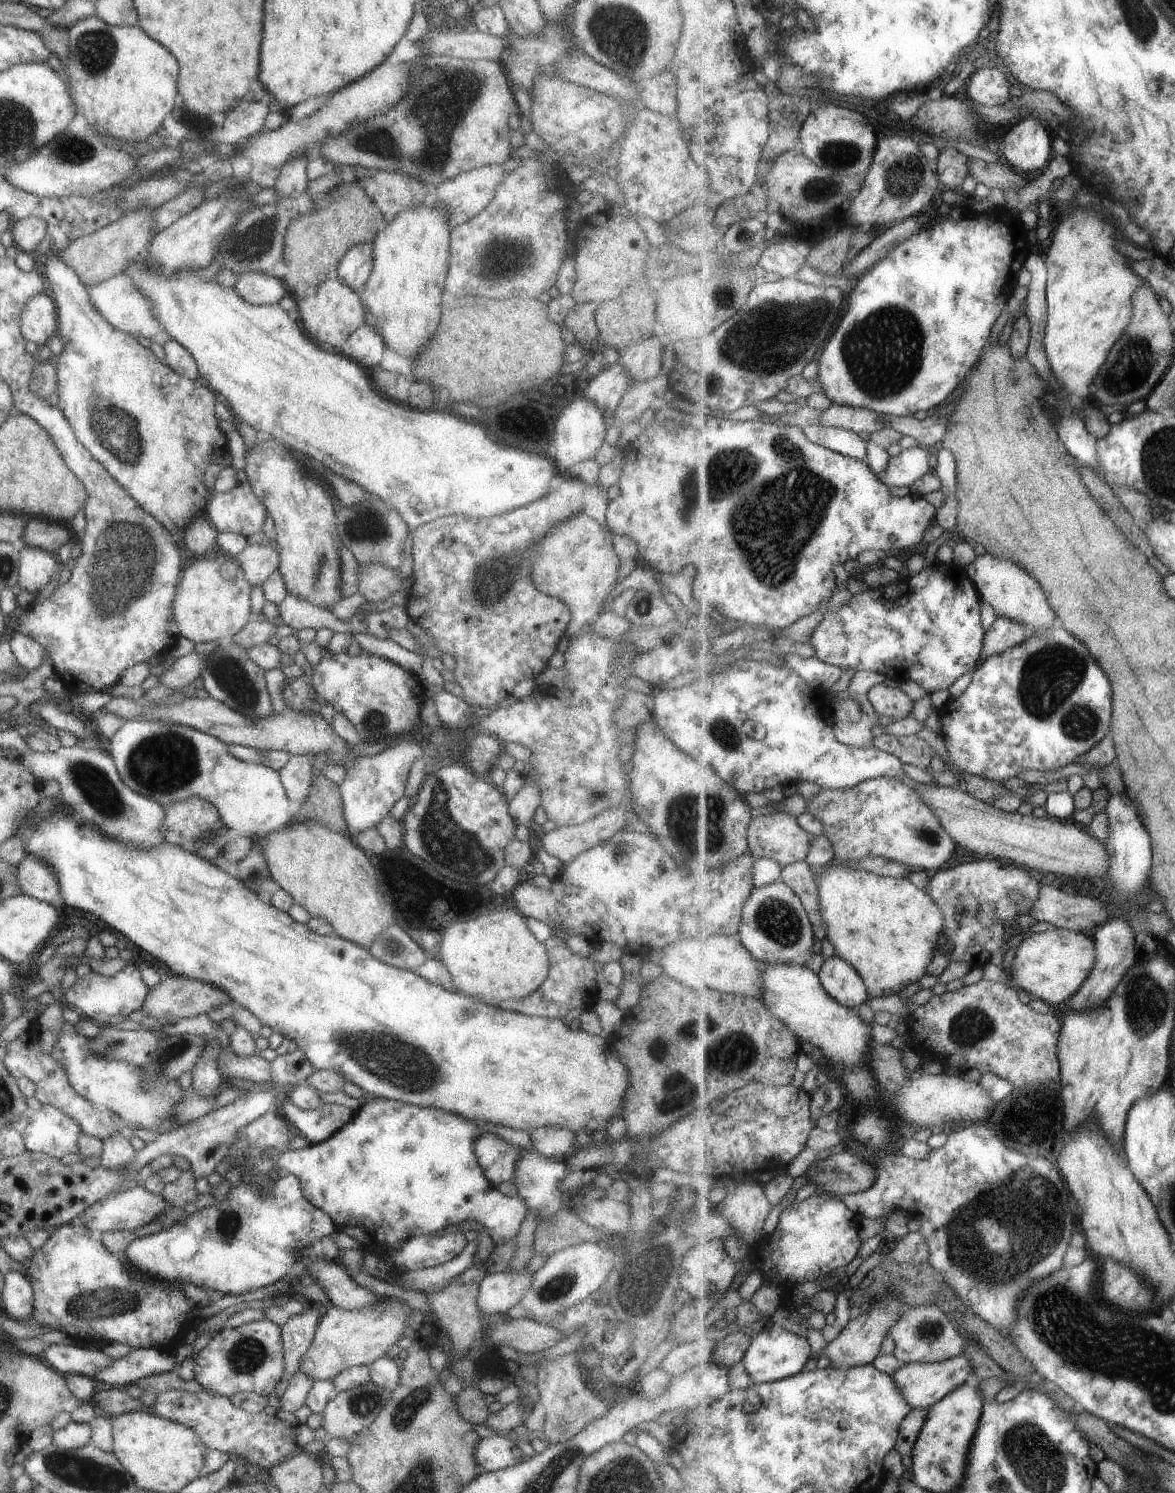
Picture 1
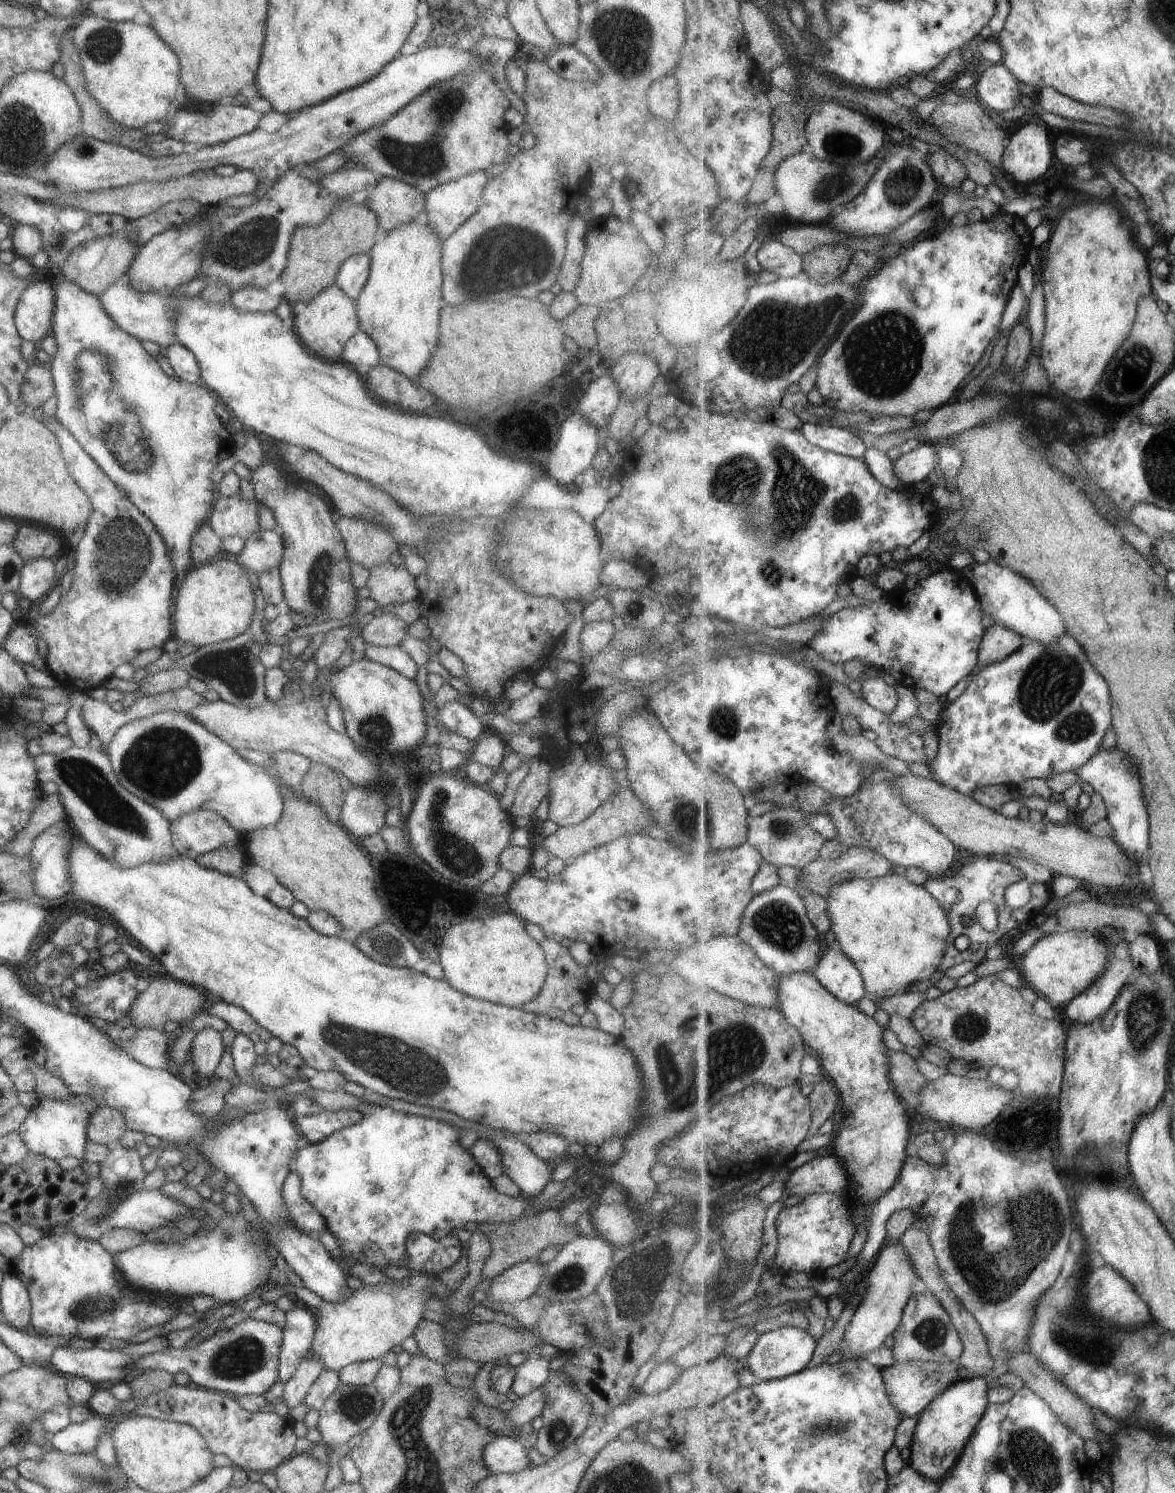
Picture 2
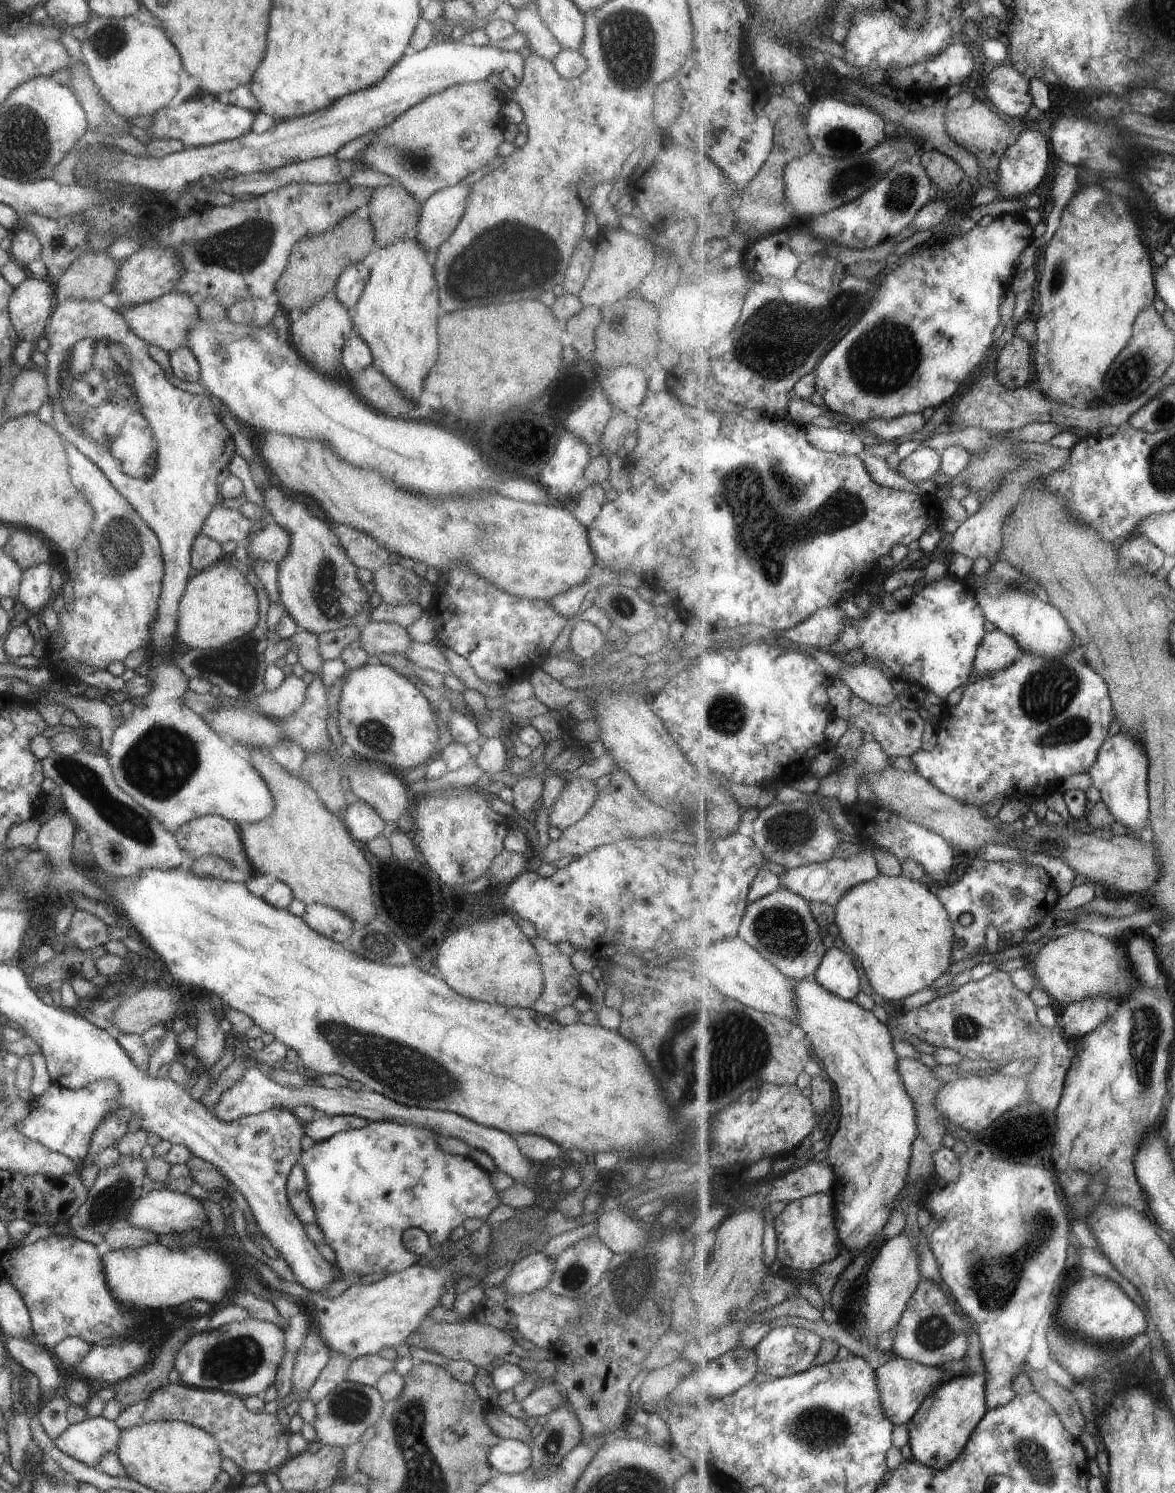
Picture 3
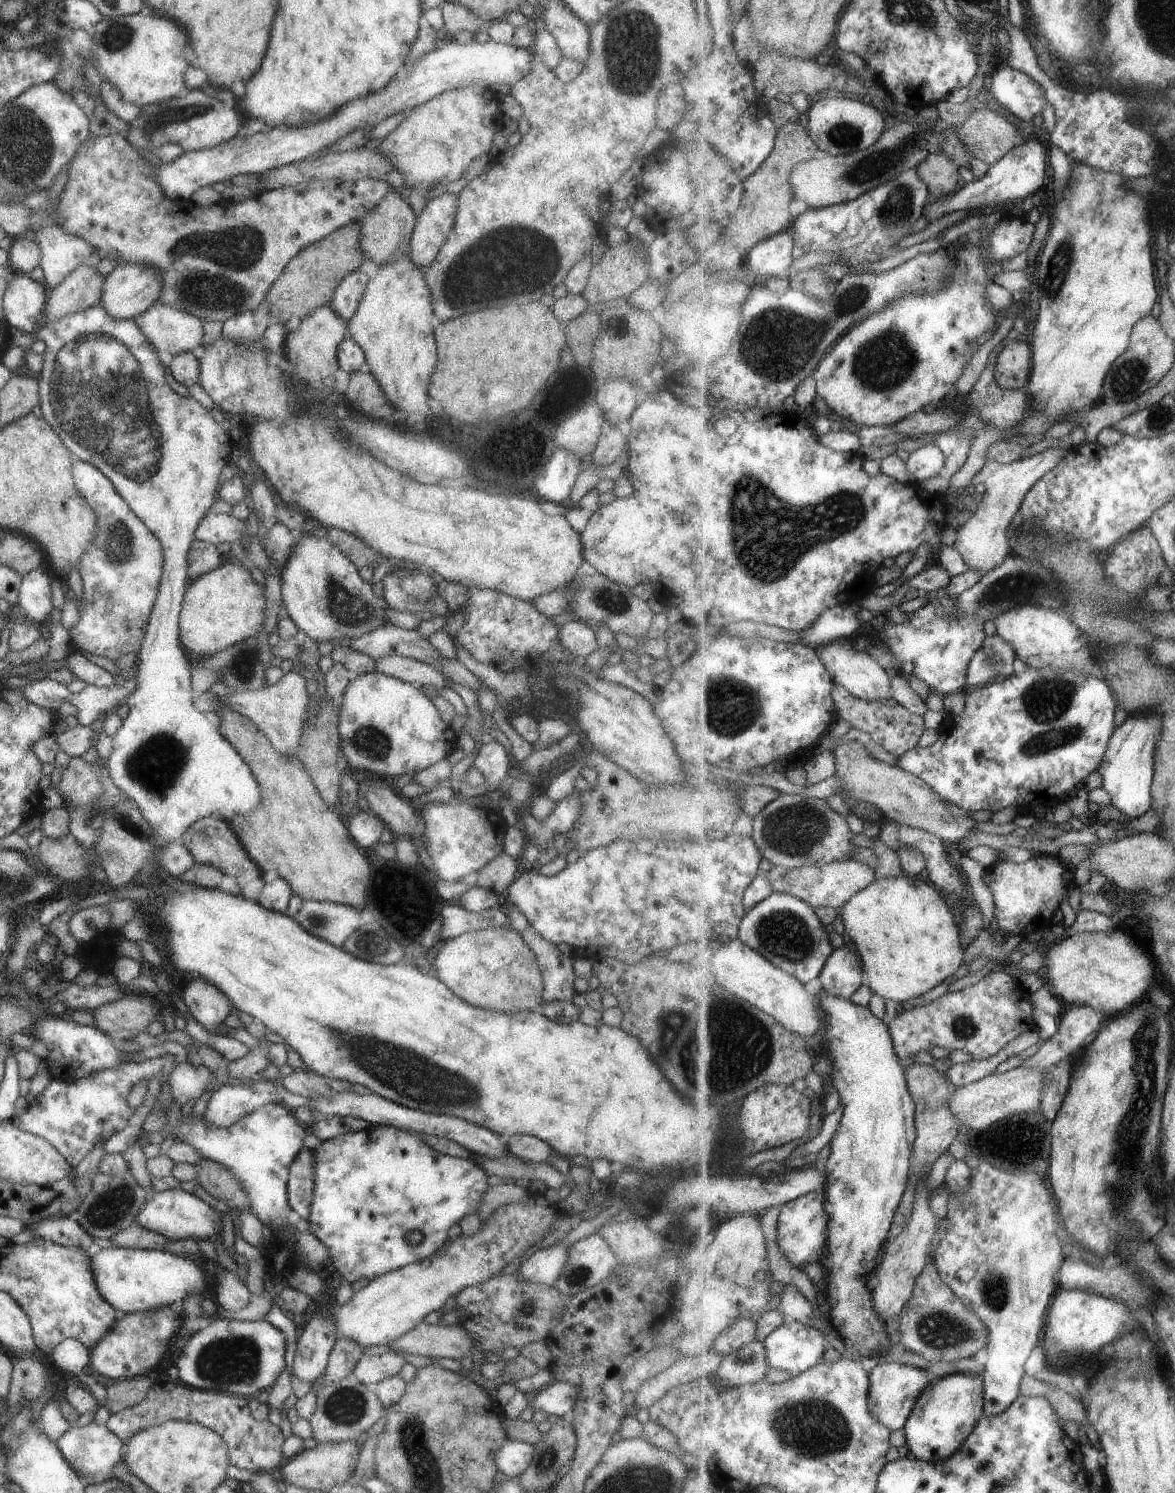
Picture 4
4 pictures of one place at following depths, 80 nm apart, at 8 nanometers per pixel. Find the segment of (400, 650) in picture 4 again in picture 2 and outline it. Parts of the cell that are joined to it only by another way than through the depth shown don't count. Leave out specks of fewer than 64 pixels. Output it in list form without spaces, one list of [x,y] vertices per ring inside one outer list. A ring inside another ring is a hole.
[[[393,614],[374,616],[359,631],[359,637],[376,647],[401,647],[407,625]]]

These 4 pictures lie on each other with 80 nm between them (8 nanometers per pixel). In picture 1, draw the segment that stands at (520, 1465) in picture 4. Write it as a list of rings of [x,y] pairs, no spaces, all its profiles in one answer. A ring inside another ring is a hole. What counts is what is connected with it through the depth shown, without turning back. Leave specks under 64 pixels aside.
[[[503,1436],[480,1438],[473,1451],[473,1458],[483,1473],[516,1465],[523,1457],[515,1442]]]

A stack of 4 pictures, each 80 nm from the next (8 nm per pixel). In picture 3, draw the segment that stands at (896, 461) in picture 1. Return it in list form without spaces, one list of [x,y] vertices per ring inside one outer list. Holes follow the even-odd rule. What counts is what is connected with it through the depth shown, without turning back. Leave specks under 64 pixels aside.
[[[919,447],[911,456],[901,460],[898,471],[917,483],[933,479],[942,470],[942,454],[929,447]]]

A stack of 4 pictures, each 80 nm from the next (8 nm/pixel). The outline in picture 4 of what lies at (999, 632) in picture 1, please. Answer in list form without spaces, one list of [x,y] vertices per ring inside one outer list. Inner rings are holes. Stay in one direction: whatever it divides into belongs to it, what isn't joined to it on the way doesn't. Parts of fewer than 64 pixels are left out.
[[[986,636],[983,647],[975,654],[967,672],[967,690],[981,688],[998,680],[1009,678],[1015,673],[1015,660],[1018,655],[1015,646],[1003,636]]]

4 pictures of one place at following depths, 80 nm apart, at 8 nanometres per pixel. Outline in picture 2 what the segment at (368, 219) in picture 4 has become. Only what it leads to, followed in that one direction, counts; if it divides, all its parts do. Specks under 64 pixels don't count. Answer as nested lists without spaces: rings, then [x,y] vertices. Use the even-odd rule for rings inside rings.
[[[381,177],[368,194],[367,208],[385,232],[412,221],[424,208],[424,194],[404,182]]]

